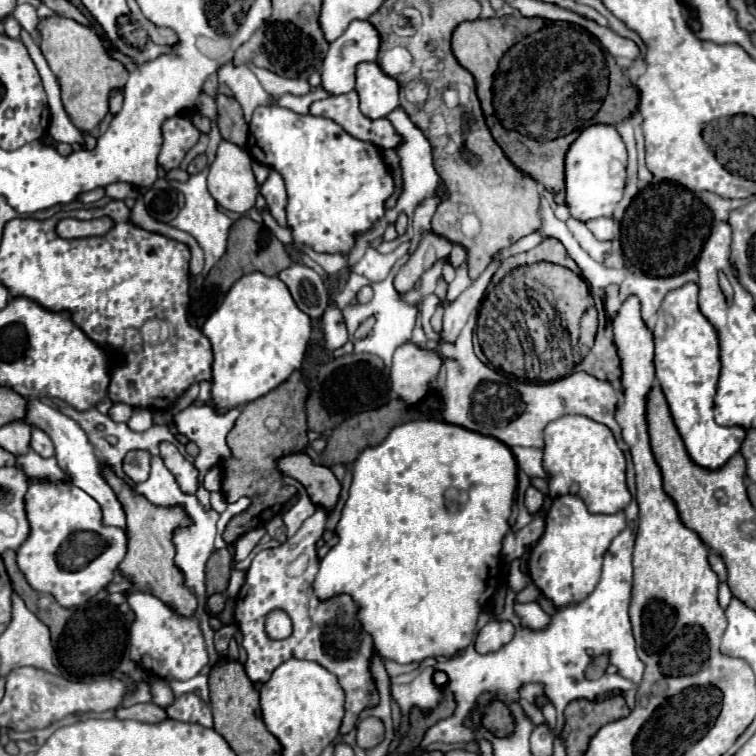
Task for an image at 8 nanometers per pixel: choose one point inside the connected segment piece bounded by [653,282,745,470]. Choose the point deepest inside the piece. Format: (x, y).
(687, 361)

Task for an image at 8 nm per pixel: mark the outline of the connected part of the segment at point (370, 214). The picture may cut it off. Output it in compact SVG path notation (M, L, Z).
M277 104L259 106L253 112L247 152L283 176L289 196L287 224L295 244L311 246L321 254L349 254L357 236L385 216L385 200L395 190L375 144L353 138L329 118L295 114Z

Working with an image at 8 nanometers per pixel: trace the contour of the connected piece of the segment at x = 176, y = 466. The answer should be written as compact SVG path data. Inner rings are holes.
M161 442L159 444L159 450L161 450L161 458L163 458L165 466L175 474L181 490L187 492L187 494L195 494L197 492L197 486L199 486L195 466L191 462L187 462L179 454L179 450L175 448L175 444L171 444L171 442Z

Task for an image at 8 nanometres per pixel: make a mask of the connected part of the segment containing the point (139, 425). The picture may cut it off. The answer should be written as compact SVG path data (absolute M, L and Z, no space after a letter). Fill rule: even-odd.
M138 408L138 416L132 416L127 424L133 432L143 432L153 425L153 414L149 409Z

